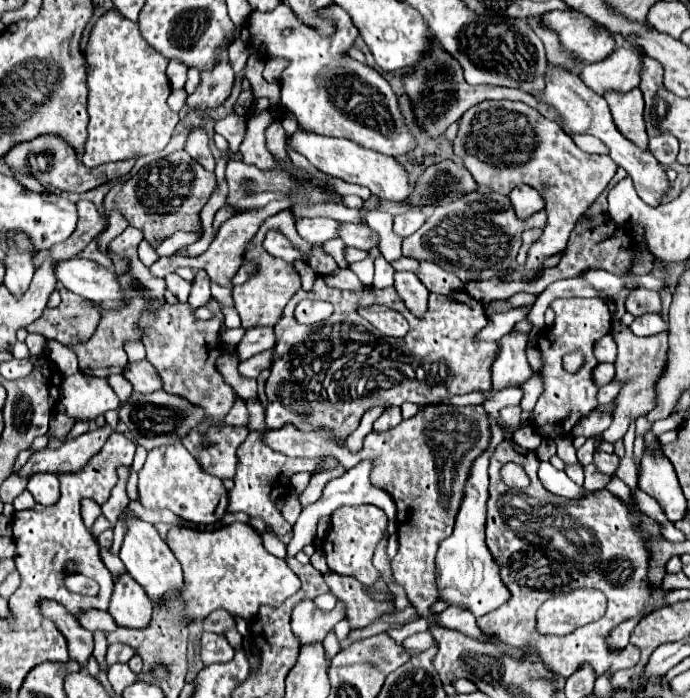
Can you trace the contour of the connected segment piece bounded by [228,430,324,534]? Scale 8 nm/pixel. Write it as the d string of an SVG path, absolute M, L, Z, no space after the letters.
M252 430L248 434L248 438L238 448L238 468L236 468L236 476L234 476L234 490L230 492L228 510L230 512L246 512L248 516L262 516L266 520L266 524L272 526L272 530L276 534L288 534L288 532L292 532L292 524L284 520L284 516L280 514L280 510L276 510L276 500L278 498L284 498L286 494L272 494L272 488L276 484L290 486L292 474L298 474L298 472L314 474L320 468L324 468L320 458L310 460L310 458L288 458L288 456L280 456L278 452L270 450L264 444L260 432Z

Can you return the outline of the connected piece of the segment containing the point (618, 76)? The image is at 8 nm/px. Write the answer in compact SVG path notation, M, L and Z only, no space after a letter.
M634 46L616 48L610 58L602 62L586 64L580 78L582 82L598 94L606 90L626 92L640 84L642 72L642 50Z

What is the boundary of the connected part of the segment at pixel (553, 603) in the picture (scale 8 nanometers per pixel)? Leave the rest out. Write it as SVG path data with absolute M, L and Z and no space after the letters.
M572 590L546 600L538 614L538 634L570 632L598 620L606 610L606 596L600 590Z

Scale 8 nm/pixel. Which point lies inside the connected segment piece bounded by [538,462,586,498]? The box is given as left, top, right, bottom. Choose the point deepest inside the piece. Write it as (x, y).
(556, 481)

